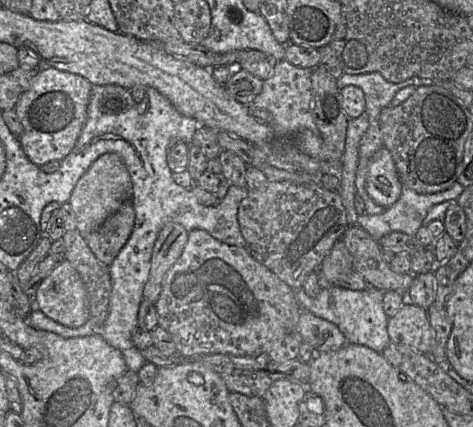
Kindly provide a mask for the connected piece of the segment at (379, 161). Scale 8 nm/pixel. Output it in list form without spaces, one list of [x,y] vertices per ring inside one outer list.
[[[384,146],[369,161],[366,189],[375,203],[385,208],[392,206],[401,195],[403,184],[392,155]]]

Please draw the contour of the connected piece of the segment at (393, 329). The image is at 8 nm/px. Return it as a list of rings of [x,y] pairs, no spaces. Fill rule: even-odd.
[[[404,303],[397,313],[389,318],[387,331],[392,343],[409,346],[421,354],[431,355],[432,327],[427,310]]]

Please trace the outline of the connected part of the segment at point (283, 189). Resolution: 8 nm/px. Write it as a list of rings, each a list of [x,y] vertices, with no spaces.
[[[268,181],[265,186],[248,190],[238,208],[238,223],[246,249],[258,262],[271,270],[292,289],[302,289],[307,276],[318,271],[334,244],[350,227],[339,193],[320,184],[296,184],[288,181]]]

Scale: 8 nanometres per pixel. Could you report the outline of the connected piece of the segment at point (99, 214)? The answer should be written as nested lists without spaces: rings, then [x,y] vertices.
[[[112,152],[102,154],[79,179],[70,197],[69,204],[76,216],[76,230],[86,239],[131,197],[132,181],[122,158]]]

